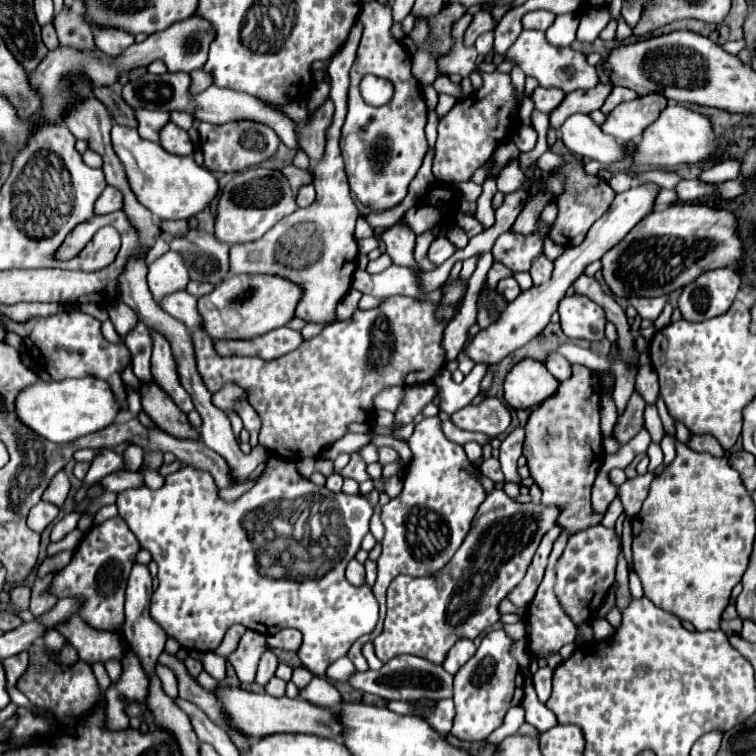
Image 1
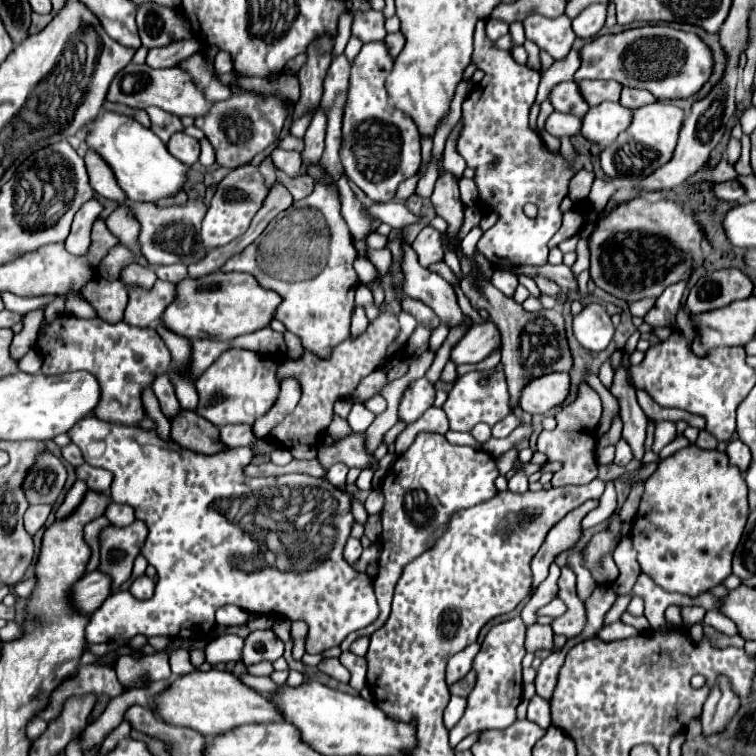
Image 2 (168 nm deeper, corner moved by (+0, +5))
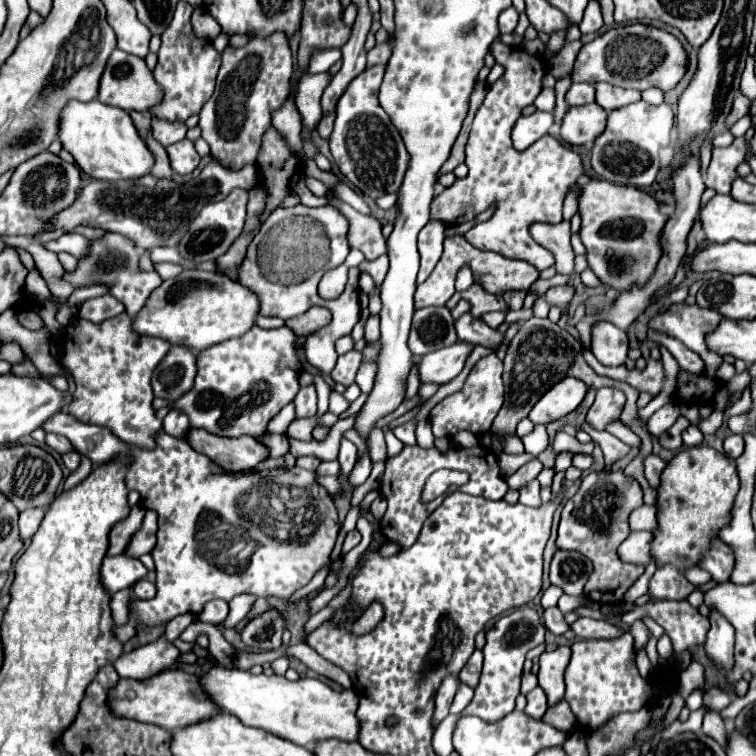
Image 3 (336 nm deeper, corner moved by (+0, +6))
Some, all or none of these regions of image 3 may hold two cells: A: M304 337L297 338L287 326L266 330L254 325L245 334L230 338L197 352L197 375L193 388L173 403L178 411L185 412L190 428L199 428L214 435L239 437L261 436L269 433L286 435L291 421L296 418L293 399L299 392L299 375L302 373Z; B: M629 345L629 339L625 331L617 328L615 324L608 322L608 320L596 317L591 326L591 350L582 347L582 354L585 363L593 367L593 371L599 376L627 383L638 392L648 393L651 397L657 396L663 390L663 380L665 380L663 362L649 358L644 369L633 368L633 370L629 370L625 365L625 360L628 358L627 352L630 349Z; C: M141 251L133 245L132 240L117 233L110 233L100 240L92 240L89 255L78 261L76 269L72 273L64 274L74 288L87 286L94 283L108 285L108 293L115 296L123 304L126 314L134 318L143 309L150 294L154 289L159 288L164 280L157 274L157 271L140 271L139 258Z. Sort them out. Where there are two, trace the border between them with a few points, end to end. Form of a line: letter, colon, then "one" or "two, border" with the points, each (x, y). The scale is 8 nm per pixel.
A: two, border (291, 401), (267, 423), (266, 428), (268, 430)
B: two, border (591, 350), (606, 365), (616, 366), (624, 364)
C: one

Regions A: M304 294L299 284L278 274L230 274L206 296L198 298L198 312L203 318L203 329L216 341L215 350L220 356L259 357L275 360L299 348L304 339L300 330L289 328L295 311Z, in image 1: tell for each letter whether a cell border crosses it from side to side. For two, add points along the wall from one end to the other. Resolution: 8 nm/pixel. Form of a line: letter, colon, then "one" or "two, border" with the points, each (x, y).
A: two, border (287, 325), (276, 327), (251, 338), (225, 338), (216, 341)

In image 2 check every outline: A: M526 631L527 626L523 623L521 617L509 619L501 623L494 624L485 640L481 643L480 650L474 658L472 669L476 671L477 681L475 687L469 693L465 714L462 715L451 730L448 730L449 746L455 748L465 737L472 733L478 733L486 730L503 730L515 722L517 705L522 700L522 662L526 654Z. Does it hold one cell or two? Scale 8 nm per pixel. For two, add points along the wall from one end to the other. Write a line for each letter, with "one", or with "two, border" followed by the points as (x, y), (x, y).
A: one

